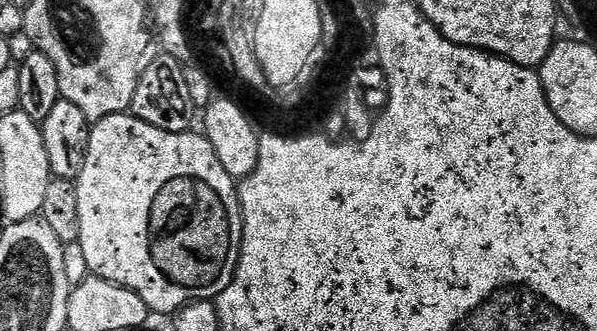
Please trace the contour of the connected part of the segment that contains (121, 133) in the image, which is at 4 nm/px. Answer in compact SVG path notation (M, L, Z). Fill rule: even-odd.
M132 112L107 115L92 122L83 171L75 180L79 195L79 242L92 276L102 277L104 281L135 291L135 295L143 299L143 303L153 315L173 315L195 301L213 301L229 286L241 258L241 198L235 178L225 170L223 163L219 163L219 155L215 155L211 143L200 132L163 131L159 127L151 127L151 123L143 123L133 116Z

